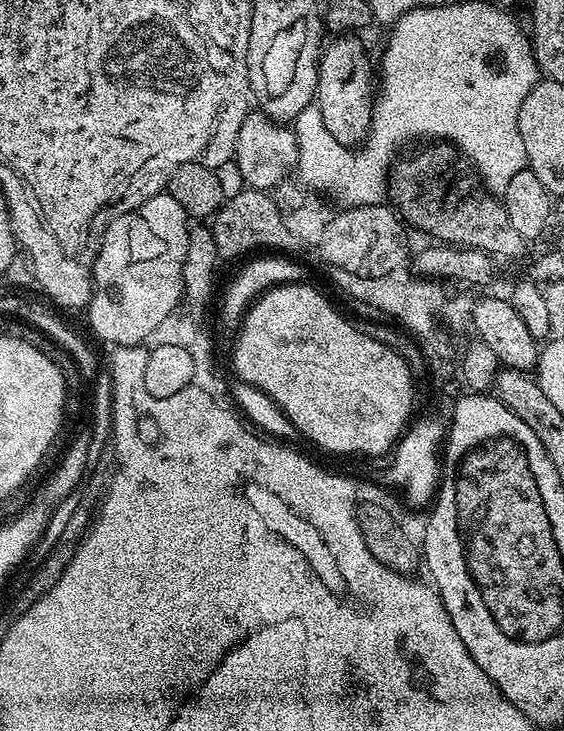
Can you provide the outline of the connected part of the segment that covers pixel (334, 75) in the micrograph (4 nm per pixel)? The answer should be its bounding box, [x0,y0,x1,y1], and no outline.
[314,34,374,146]

